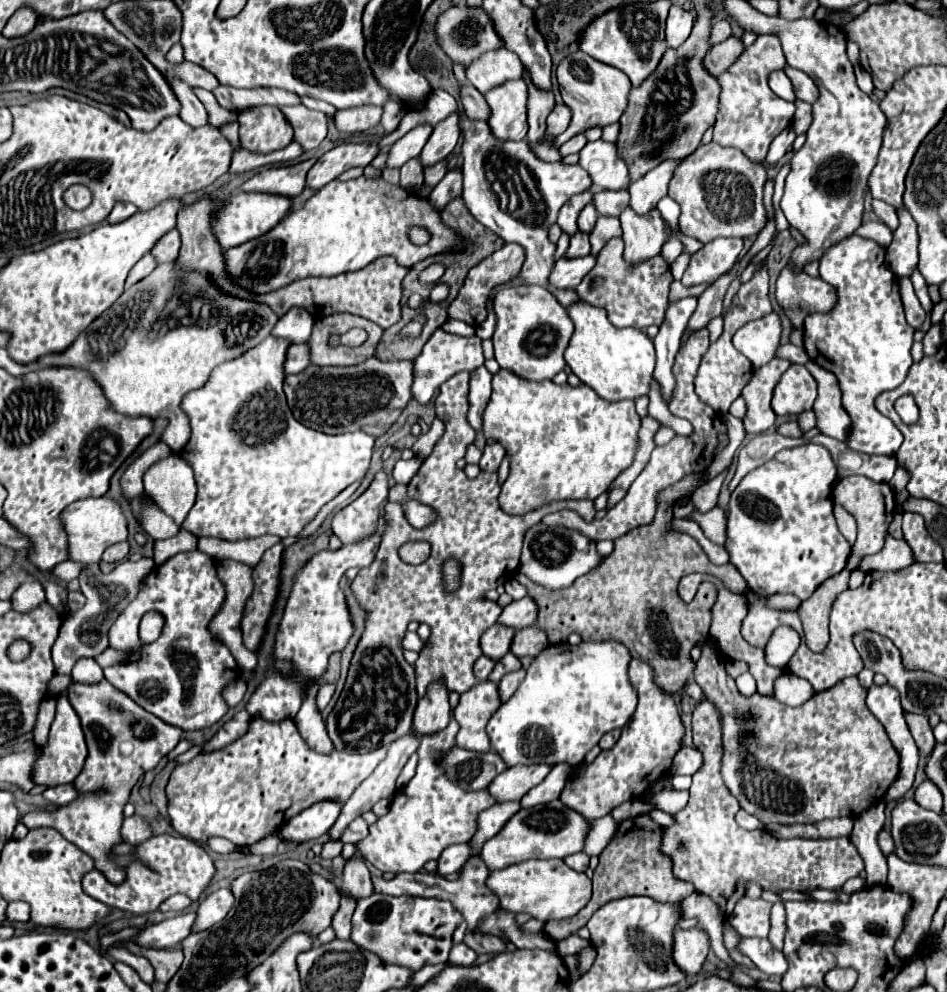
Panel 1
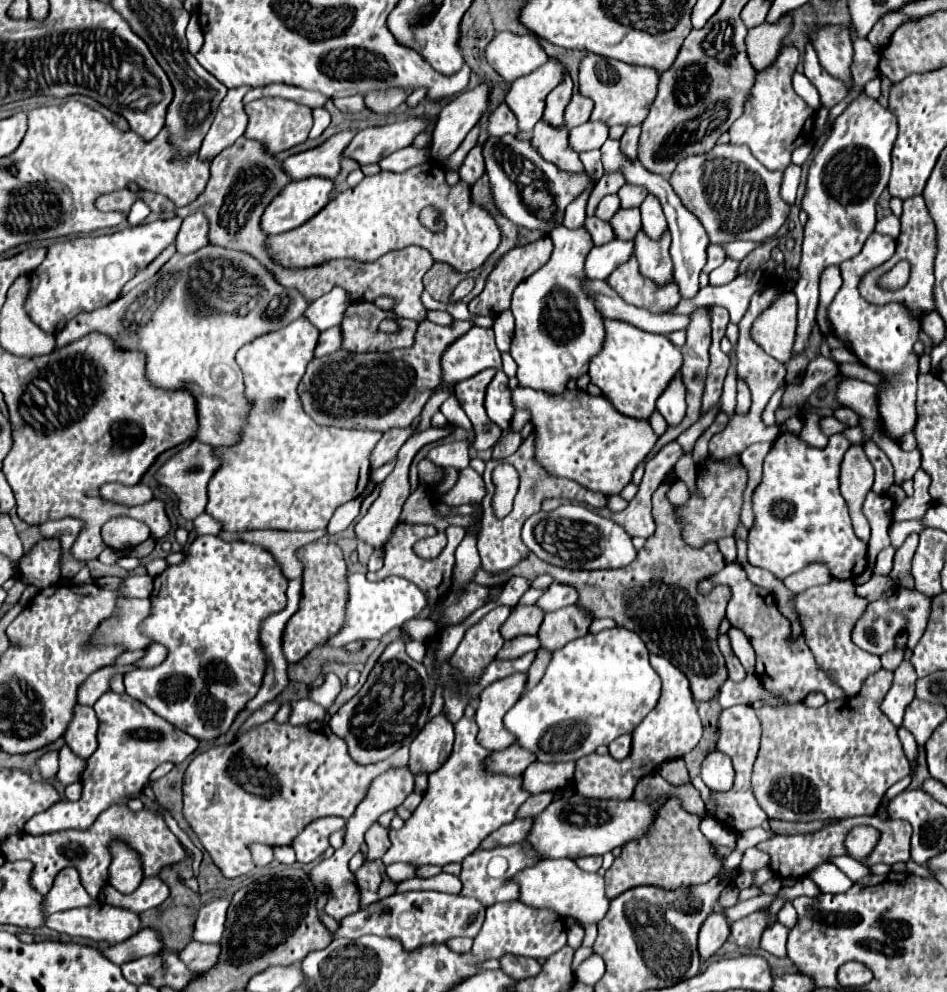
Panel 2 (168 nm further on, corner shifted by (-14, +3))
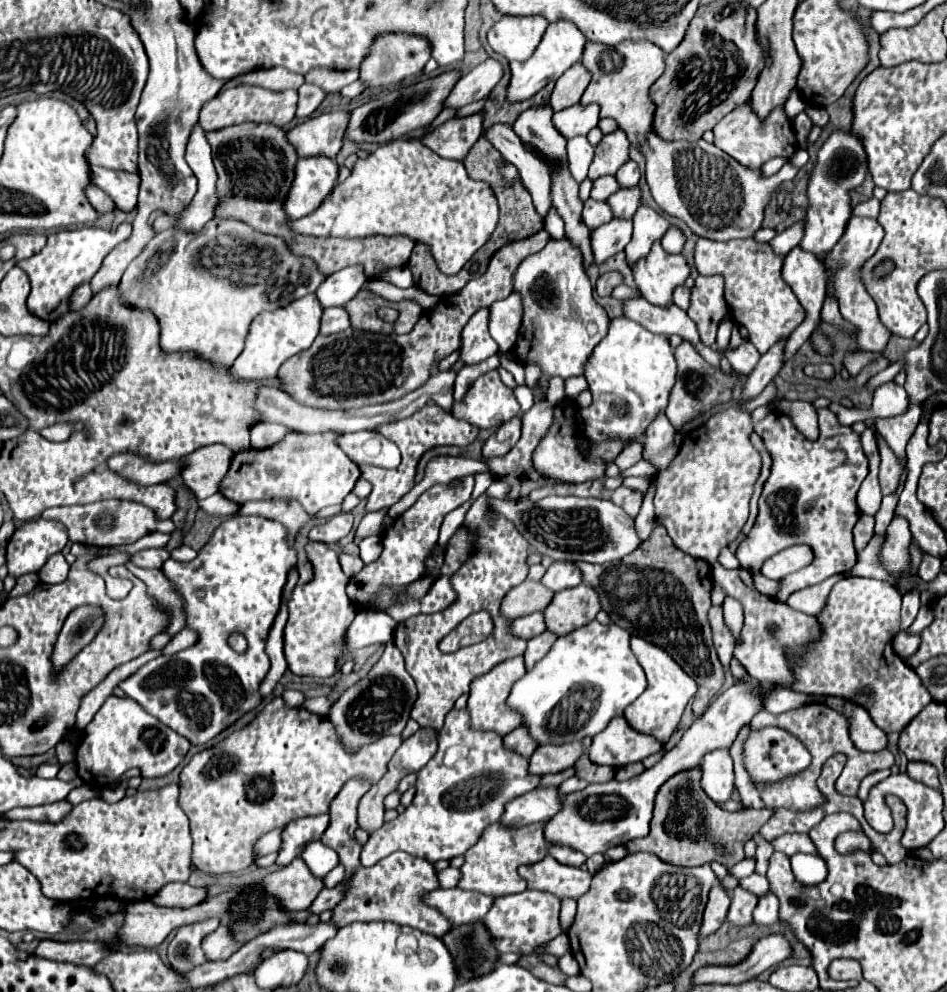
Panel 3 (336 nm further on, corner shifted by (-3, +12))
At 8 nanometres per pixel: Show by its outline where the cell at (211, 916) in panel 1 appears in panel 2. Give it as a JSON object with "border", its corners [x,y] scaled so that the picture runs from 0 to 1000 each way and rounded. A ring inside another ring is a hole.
{"border":[[[230,904],[211,916],[209,926],[207,926],[205,949],[213,949],[213,951],[230,951],[232,949],[232,945],[237,941],[241,912],[243,912],[241,904]]]}

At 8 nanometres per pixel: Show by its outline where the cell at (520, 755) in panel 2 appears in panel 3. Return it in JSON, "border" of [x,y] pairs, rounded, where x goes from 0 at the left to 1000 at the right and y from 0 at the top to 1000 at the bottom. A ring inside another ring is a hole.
{"border":[[[550,732],[550,734],[546,734],[546,736],[542,736],[540,740],[533,742],[533,752],[542,754],[546,760],[559,764],[567,756],[569,750],[559,742],[556,732]]]}

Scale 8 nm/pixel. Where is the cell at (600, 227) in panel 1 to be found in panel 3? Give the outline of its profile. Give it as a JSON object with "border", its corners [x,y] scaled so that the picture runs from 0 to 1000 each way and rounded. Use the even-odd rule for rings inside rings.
{"border":[[[654,190],[647,198],[643,198],[641,204],[645,206],[649,218],[666,220],[677,208],[677,192],[675,190]]]}

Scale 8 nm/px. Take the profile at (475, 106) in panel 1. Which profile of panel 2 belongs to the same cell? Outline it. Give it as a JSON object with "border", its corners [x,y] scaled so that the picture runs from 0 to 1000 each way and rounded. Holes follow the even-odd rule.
{"border":[[[528,104],[528,106],[517,114],[515,134],[517,134],[517,136],[524,136],[524,138],[530,138],[530,134],[543,134],[543,136],[547,136],[545,118],[543,118],[543,114],[536,110],[534,104]]]}

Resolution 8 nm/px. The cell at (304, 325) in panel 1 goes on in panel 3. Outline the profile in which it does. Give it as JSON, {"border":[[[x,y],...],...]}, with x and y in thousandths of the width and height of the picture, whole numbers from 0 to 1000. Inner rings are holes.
{"border":[[[369,268],[354,276],[350,276],[335,292],[335,300],[341,310],[347,308],[364,308],[388,284],[383,276],[383,268]]]}

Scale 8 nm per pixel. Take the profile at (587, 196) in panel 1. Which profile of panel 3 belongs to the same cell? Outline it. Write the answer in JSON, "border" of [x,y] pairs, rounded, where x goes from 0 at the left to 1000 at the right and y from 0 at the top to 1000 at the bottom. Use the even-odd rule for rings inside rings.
{"border":[[[649,131],[647,135],[641,135],[635,139],[635,143],[628,147],[628,159],[622,169],[622,179],[630,181],[639,175],[649,175],[660,163],[664,161],[664,143],[660,133]]]}

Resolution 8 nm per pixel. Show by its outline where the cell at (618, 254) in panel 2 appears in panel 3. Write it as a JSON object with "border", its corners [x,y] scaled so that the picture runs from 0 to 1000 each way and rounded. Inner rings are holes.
{"border":[[[647,220],[645,224],[626,232],[624,234],[624,250],[626,250],[628,266],[635,266],[641,260],[645,260],[647,256],[656,254],[662,248],[662,244],[666,242],[666,230],[668,230],[666,222]]]}

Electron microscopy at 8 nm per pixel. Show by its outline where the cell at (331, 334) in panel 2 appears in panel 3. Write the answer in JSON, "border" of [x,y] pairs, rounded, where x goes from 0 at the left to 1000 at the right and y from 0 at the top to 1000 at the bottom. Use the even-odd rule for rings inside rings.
{"border":[[[343,310],[341,313],[341,321],[339,321],[339,337],[352,337],[352,335],[360,335],[364,331],[369,331],[369,317],[364,310]]]}

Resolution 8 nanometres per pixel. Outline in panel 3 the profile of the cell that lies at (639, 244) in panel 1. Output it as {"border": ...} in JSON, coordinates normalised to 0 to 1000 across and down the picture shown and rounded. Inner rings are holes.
{"border":[[[690,246],[685,258],[668,270],[671,286],[677,298],[692,308],[709,308],[711,292],[728,280],[728,268],[721,258],[706,258],[698,246]]]}

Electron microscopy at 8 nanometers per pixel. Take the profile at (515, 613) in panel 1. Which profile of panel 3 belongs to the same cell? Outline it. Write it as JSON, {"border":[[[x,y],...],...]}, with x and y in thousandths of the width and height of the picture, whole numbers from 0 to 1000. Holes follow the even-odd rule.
{"border":[[[584,567],[578,573],[571,587],[578,593],[582,593],[584,597],[590,597],[590,595],[611,591],[616,587],[616,583],[614,583],[614,575],[609,575],[609,571],[605,567]]]}

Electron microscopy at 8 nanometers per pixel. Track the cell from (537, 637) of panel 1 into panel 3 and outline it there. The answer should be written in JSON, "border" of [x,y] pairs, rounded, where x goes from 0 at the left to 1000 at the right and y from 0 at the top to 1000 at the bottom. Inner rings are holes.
{"border":[[[611,589],[586,599],[582,609],[576,613],[576,627],[582,637],[590,637],[590,641],[595,641],[626,627],[633,615],[633,599],[624,591]]]}

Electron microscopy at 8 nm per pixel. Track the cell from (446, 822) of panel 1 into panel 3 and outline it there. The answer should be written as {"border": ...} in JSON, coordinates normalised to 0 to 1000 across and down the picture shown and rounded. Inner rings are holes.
{"border":[[[478,714],[470,722],[461,750],[464,754],[459,762],[440,780],[440,800],[434,813],[390,843],[381,859],[381,873],[396,873],[400,867],[419,857],[451,865],[455,869],[489,863],[506,847],[510,835],[529,825],[535,808],[569,792],[571,782],[563,782],[556,776],[559,764],[533,754],[531,742],[523,738],[499,736],[493,714]],[[480,750],[491,750],[495,754],[495,762],[485,766],[478,774],[472,774],[468,770],[468,762],[470,756]]]}

